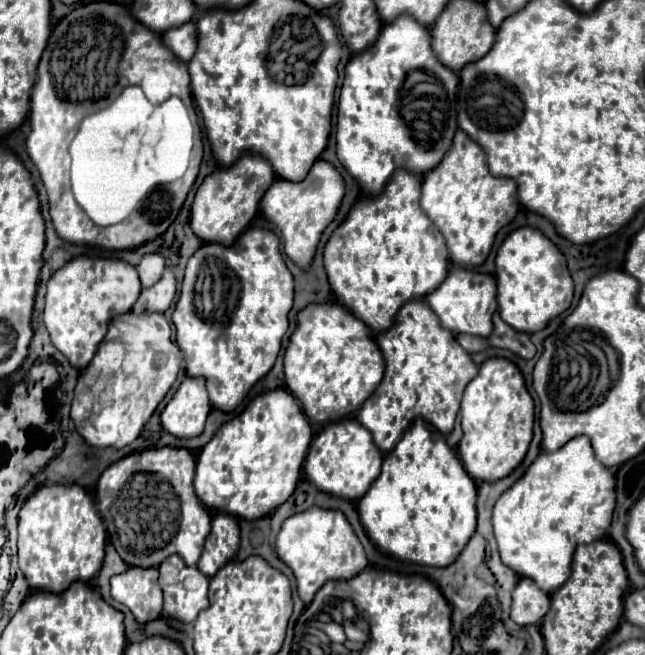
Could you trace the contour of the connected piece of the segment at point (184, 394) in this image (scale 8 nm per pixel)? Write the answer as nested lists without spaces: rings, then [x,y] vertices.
[[[185,377],[173,399],[161,413],[161,425],[179,439],[191,439],[203,433],[205,419],[211,411],[205,381]]]

